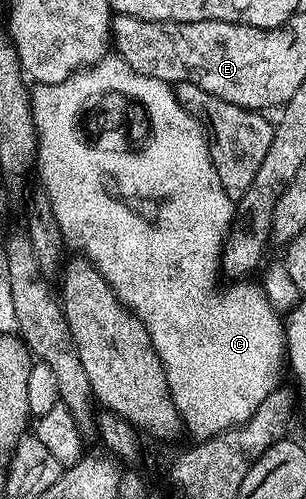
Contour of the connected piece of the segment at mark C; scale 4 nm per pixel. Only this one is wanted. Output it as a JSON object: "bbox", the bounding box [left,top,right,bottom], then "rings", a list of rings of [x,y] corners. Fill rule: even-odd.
{"bbox":[30,54,285,441],"rings":[[[108,54],[99,60],[98,63],[92,65],[89,69],[84,69],[81,72],[77,72],[65,80],[65,82],[57,82],[56,84],[35,84],[33,91],[30,93],[31,99],[31,114],[35,119],[35,130],[39,133],[39,151],[37,153],[37,159],[39,159],[39,180],[43,183],[42,191],[45,193],[48,202],[53,206],[53,214],[57,218],[57,226],[61,226],[61,234],[63,235],[64,241],[68,245],[71,244],[76,248],[76,253],[82,254],[86,259],[90,260],[94,264],[96,270],[102,274],[105,278],[105,282],[109,282],[111,289],[119,295],[119,301],[130,308],[138,320],[143,323],[145,330],[149,334],[149,338],[153,342],[153,346],[157,350],[157,354],[161,358],[163,363],[163,369],[167,375],[167,388],[171,392],[173,402],[177,406],[179,411],[179,417],[183,420],[183,427],[189,433],[192,432],[195,435],[196,441],[208,440],[213,438],[217,434],[221,434],[225,430],[237,427],[238,424],[244,424],[246,420],[251,417],[252,414],[257,410],[257,406],[261,406],[261,402],[265,402],[265,398],[272,395],[276,391],[275,389],[275,370],[280,362],[284,361],[285,349],[284,349],[284,321],[281,319],[280,313],[276,312],[275,309],[271,308],[266,299],[263,297],[262,287],[256,286],[255,288],[251,282],[235,282],[230,285],[231,290],[227,290],[218,296],[217,293],[213,292],[215,286],[215,274],[216,276],[220,273],[219,266],[219,255],[223,253],[223,244],[227,240],[227,231],[231,225],[231,219],[235,213],[235,206],[233,201],[225,194],[225,188],[221,186],[221,178],[217,178],[217,166],[213,166],[213,158],[211,157],[211,145],[208,141],[206,131],[202,124],[200,124],[197,118],[193,118],[184,108],[181,106],[181,102],[177,102],[175,97],[175,90],[172,85],[167,84],[163,80],[157,78],[149,78],[145,74],[137,74],[137,70],[133,70],[133,66],[129,66],[124,62],[117,54]]]}

